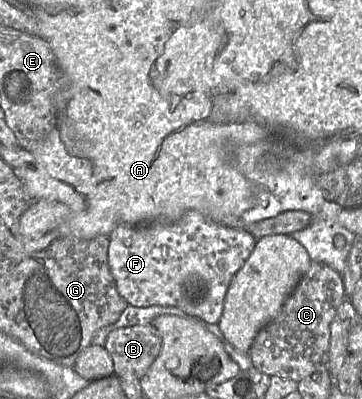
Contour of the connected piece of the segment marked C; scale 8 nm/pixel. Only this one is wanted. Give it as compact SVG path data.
M313 262L285 300L279 314L256 335L249 355L253 366L267 374L298 383L318 368L328 369L330 325L346 299L342 276L331 267Z

